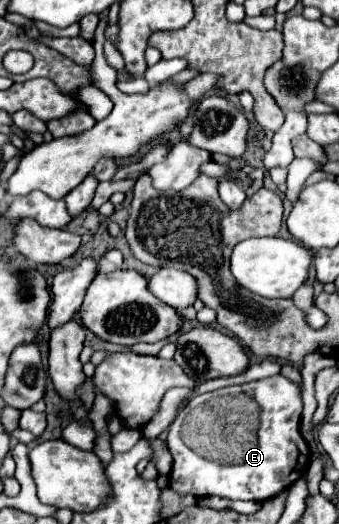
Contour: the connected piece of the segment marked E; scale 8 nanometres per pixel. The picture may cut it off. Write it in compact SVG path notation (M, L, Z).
M282 373L194 397L170 425L168 451L174 457L174 465L168 475L170 487L184 495L192 493L194 497L218 495L228 499L260 501L260 503L278 495L280 491L296 483L300 477L304 477L310 463L310 447L300 433L300 417L302 417L300 385L290 381Z

